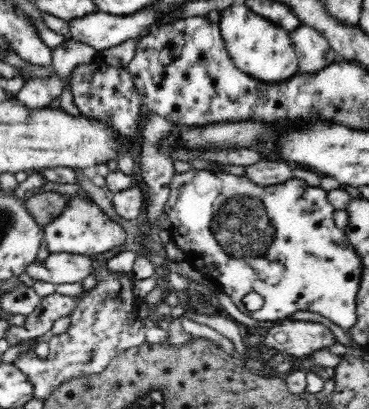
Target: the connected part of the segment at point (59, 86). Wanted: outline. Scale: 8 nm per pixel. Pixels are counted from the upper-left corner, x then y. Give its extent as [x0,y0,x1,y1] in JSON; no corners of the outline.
[16,74,70,109]

